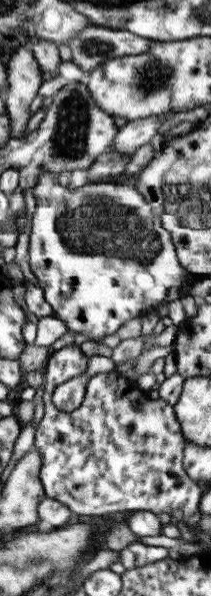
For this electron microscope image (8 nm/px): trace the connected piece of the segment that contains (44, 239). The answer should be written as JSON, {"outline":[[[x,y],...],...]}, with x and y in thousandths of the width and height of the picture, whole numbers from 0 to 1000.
{"outline":[[[204,287],[171,295],[171,307],[147,315],[147,327],[156,327],[161,341],[142,347],[152,367],[128,426],[137,453],[175,468],[171,477],[194,482],[213,507],[242,515],[242,530],[275,534],[303,547],[318,547],[327,559],[384,559],[412,565],[412,572],[464,576],[502,560],[540,560],[607,537],[692,527],[768,507],[810,507],[829,500],[858,500],[882,492],[891,473],[910,463],[848,443],[801,391],[758,378],[754,364],[678,337],[678,331],[649,324],[640,312],[569,310],[531,302],[498,302],[431,305],[431,309],[374,312],[370,317],[322,319],[318,302],[289,300],[261,290]]]}

